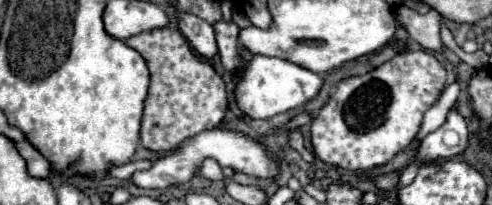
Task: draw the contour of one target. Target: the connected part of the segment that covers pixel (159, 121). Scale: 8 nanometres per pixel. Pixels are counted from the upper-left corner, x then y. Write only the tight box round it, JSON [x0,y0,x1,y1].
[126,28,228,152]

